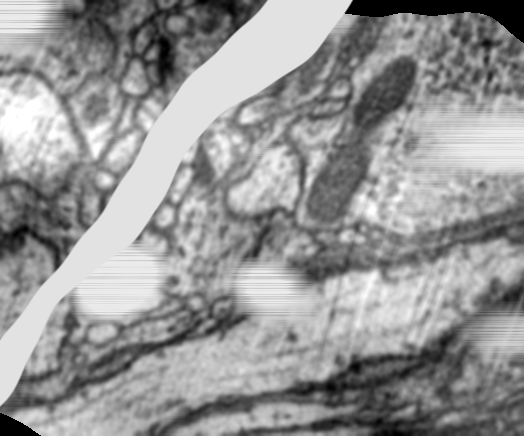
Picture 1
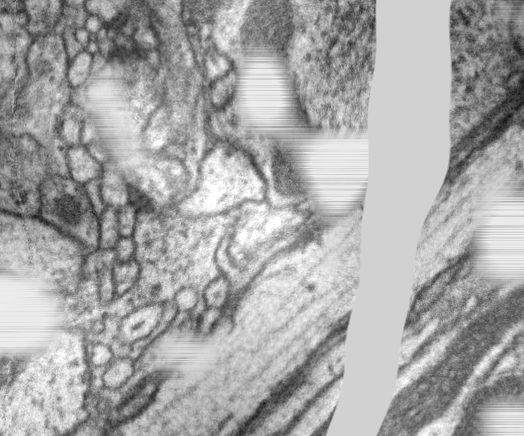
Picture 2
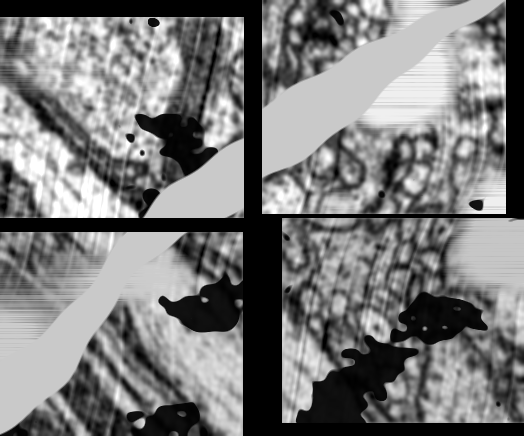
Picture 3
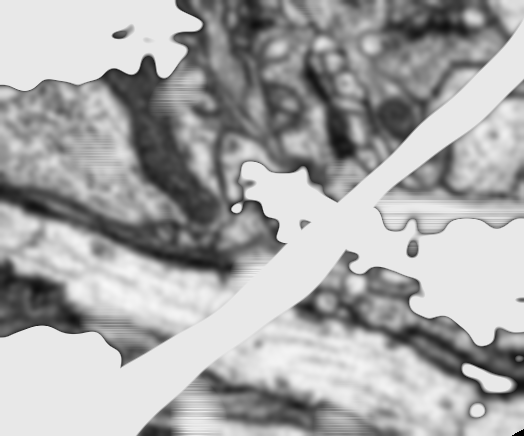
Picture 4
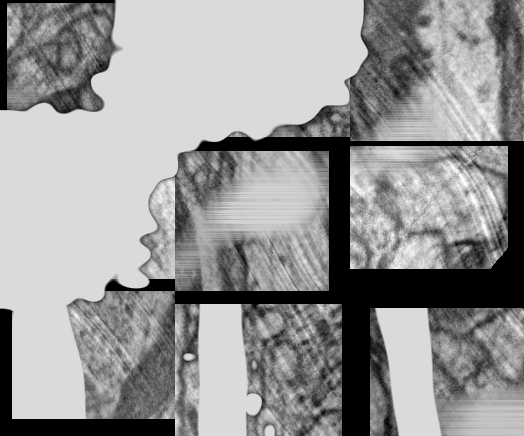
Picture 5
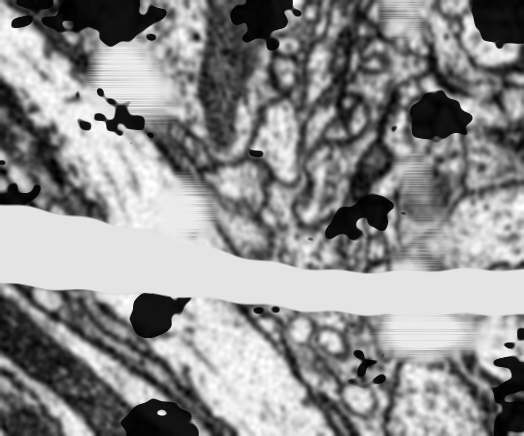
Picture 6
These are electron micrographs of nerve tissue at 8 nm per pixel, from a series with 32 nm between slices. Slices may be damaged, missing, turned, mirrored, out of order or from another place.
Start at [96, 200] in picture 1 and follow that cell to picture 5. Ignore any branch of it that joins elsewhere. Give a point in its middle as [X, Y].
[335, 375]

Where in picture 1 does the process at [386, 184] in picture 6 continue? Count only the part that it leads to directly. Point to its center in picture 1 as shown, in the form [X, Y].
[150, 112]

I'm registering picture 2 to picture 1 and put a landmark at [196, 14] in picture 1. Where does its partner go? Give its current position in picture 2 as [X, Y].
[113, 72]

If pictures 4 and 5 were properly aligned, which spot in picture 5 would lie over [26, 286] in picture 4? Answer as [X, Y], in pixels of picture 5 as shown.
[410, 47]

